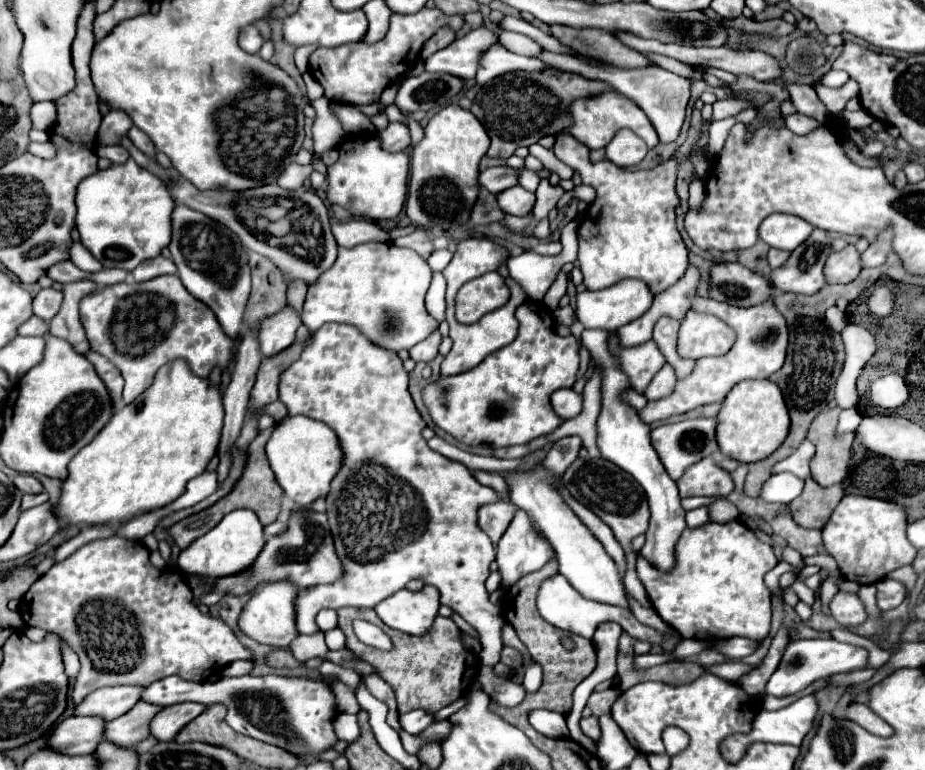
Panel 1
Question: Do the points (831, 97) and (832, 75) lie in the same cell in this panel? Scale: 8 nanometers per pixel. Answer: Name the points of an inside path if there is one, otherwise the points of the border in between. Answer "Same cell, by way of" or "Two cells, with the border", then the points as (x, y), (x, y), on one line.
Two cells, with the border (819, 83), (822, 83), (830, 88), (840, 88), (849, 79), (851, 79)

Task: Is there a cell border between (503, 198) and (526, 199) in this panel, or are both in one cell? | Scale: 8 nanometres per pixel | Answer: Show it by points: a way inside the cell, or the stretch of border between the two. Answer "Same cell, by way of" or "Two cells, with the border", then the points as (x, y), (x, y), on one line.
Same cell, by way of (515, 204)

